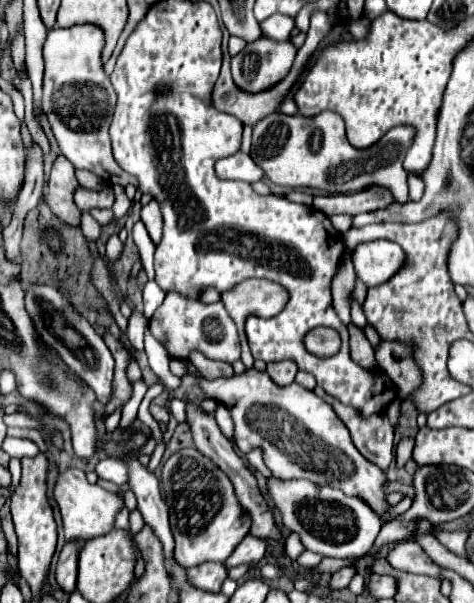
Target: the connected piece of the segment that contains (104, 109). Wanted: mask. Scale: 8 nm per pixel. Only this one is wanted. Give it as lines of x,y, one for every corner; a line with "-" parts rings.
93,23
73,25
67,29
51,29
43,45
45,77
43,77
43,111
49,119
51,131
57,139
61,155
65,155
75,169
85,169
103,181
117,179
119,185
133,181
113,159
109,125
113,119
117,95
103,69
101,51
105,33

